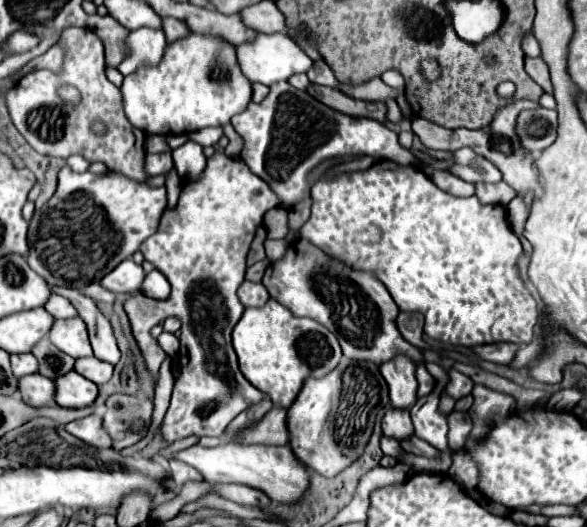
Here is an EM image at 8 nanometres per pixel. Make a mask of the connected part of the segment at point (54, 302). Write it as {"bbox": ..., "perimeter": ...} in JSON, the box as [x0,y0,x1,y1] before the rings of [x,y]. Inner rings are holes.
{"bbox":[44,295,78,319],"perimeter":[[[50,295],[50,299],[48,299],[48,303],[44,305],[44,309],[46,311],[50,311],[50,315],[54,315],[56,319],[70,319],[70,317],[78,317],[78,311],[76,311],[76,307],[68,301],[68,299],[64,299],[64,297],[60,297],[60,295]]]}

